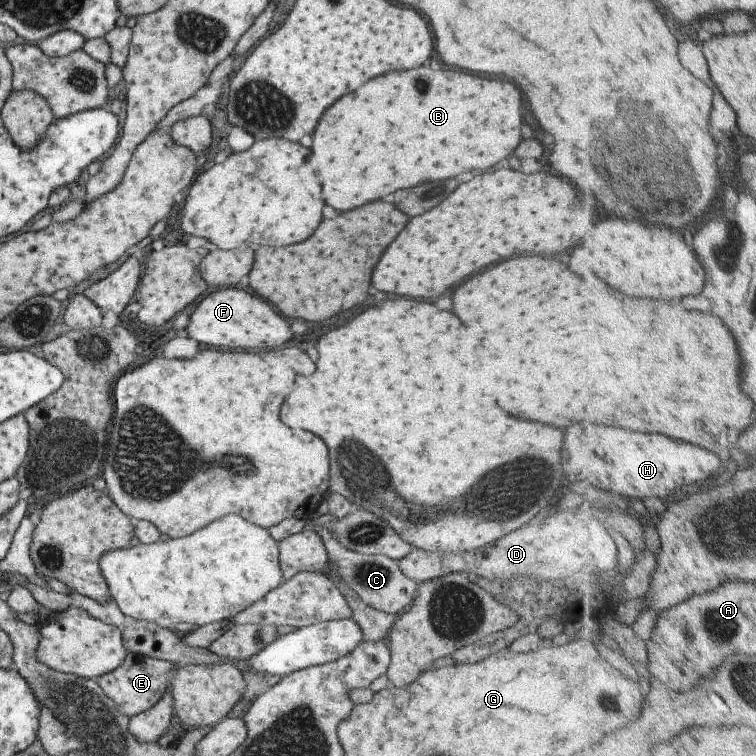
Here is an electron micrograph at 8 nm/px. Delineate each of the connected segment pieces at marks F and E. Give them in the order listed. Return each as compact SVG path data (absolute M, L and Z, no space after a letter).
M226 287L211 292L195 306L195 310L188 317L189 323L182 334L203 344L203 348L229 348L229 350L279 348L293 336L289 324L265 302L264 298L249 294L241 288Z
M127 653L124 661L115 670L102 674L95 681L101 687L103 694L116 704L120 713L131 717L147 710L162 697L169 688L171 671L171 664L161 659L151 660L151 658L143 658L143 655Z

